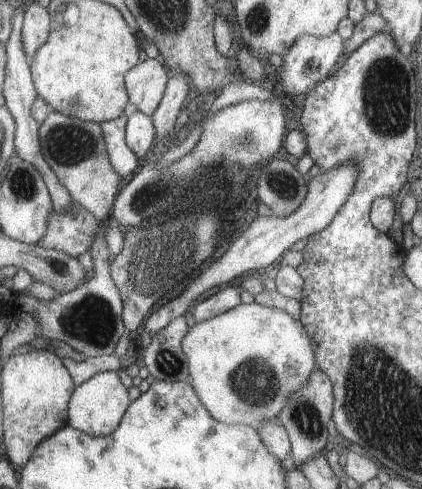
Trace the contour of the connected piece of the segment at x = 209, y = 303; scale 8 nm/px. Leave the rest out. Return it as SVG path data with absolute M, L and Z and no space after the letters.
M225 287L215 291L213 295L205 297L203 301L197 301L188 311L191 314L193 322L200 322L211 319L217 314L223 313L232 307L240 304L239 293L241 289L235 287Z

